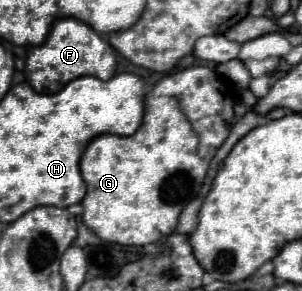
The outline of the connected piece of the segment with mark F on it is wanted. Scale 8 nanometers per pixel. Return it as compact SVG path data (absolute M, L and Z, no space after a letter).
M58 18L52 24L52 30L44 44L34 46L28 52L24 74L28 78L28 84L42 94L54 94L66 86L66 82L78 78L78 76L96 76L100 80L112 78L116 72L116 54L112 46L96 34L90 26L84 22L78 22L76 18Z

